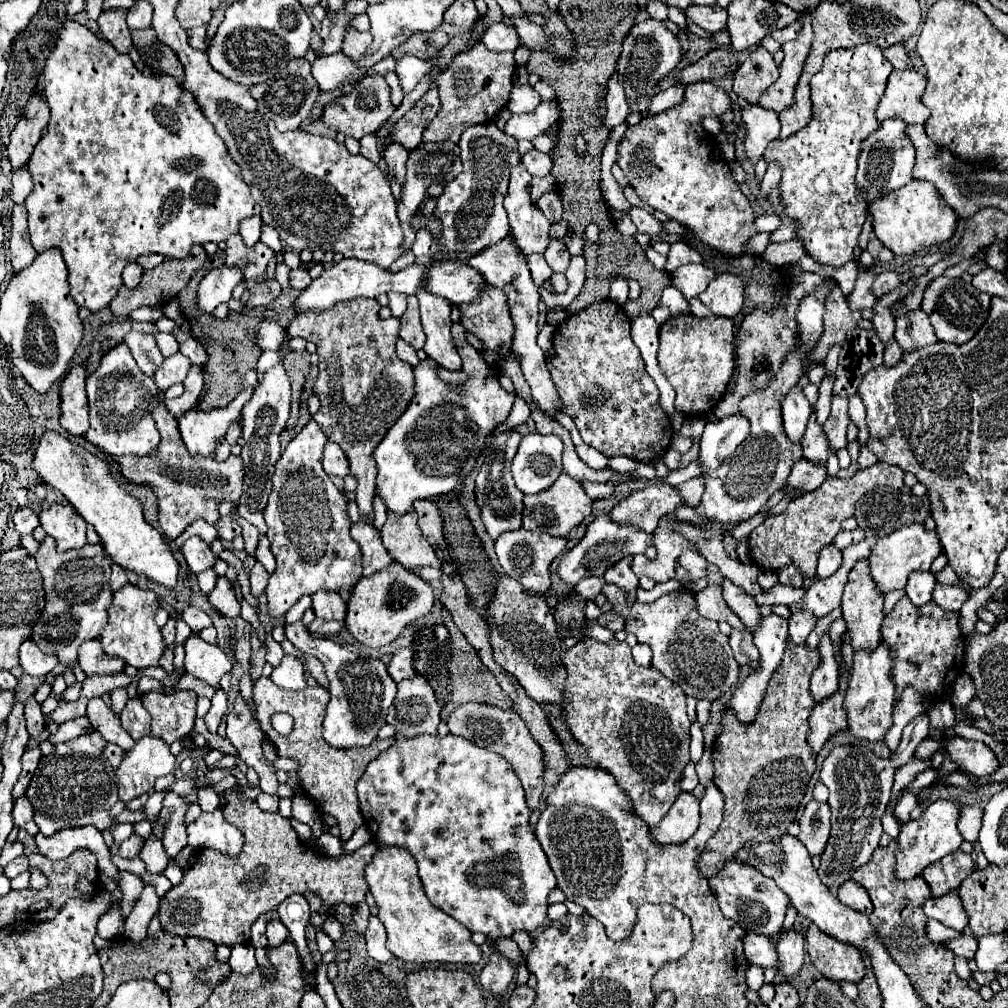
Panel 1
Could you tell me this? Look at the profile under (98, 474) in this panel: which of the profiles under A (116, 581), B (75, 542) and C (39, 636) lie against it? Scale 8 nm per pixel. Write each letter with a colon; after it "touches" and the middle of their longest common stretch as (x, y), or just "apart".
A: touches (119, 565)
B: touches (77, 512)
C: touches (105, 552)

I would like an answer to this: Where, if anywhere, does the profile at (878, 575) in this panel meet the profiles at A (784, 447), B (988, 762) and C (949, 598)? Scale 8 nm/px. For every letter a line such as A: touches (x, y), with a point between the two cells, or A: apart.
A: apart
B: apart
C: apart

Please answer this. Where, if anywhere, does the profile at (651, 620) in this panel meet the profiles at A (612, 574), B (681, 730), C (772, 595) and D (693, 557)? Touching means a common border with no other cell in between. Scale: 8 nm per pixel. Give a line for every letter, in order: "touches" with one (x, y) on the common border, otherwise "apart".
A: touches (617, 586)
B: touches (670, 679)
C: apart
D: touches (688, 589)

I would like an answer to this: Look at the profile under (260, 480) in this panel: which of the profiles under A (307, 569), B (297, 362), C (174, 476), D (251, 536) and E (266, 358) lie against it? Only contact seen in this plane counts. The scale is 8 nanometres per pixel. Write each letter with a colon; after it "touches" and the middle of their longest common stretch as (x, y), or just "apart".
A: touches (270, 492)
B: touches (291, 393)
C: touches (243, 479)
D: touches (250, 522)
E: touches (272, 366)

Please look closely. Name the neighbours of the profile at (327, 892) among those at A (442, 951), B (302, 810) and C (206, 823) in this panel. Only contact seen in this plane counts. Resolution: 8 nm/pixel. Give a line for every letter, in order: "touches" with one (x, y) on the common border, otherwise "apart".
A: touches (366, 867)
B: touches (312, 850)
C: touches (237, 828)

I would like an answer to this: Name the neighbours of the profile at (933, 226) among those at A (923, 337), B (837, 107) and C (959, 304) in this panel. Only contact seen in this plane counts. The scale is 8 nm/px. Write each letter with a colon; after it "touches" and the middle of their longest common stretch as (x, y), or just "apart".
A: apart
B: touches (866, 210)
C: apart

